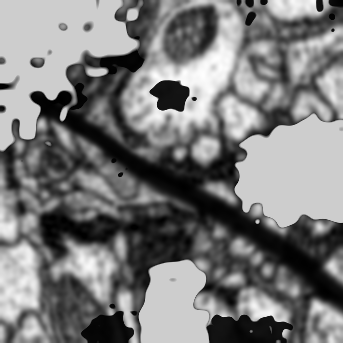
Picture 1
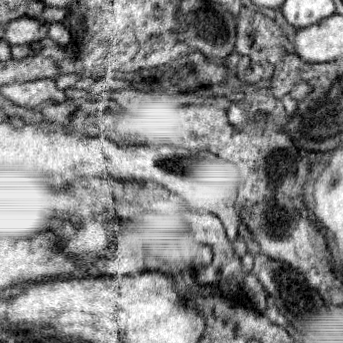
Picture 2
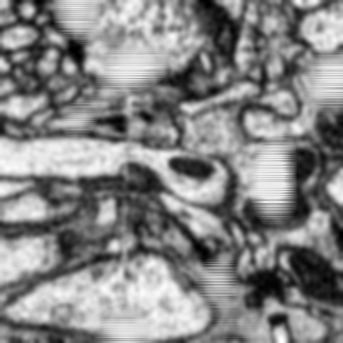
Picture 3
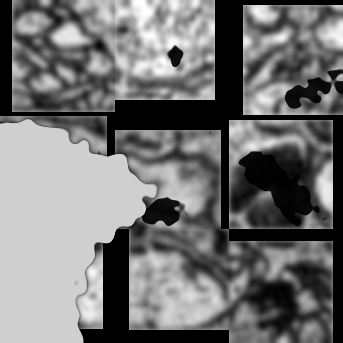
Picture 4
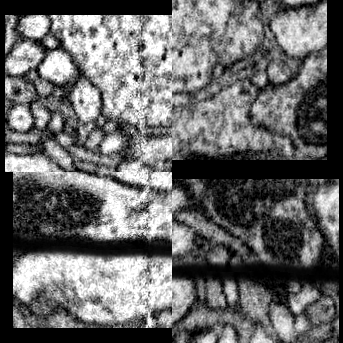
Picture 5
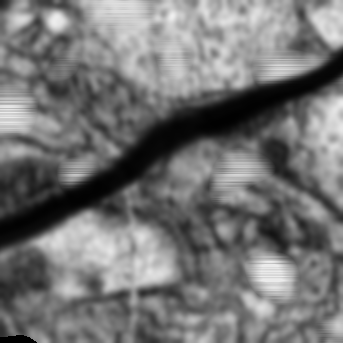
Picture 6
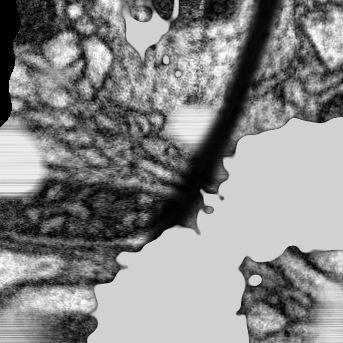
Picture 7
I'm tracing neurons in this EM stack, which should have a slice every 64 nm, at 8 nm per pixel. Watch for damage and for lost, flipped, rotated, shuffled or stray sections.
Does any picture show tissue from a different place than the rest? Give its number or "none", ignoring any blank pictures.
1

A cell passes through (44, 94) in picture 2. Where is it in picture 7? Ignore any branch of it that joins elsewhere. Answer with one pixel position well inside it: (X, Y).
(53, 94)

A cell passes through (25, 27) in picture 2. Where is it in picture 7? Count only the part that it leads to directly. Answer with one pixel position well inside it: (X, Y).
(61, 50)

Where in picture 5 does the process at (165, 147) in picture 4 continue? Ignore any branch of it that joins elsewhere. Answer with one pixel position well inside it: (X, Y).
(166, 155)

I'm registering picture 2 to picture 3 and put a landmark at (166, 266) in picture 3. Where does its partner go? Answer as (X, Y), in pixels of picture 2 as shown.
(158, 283)

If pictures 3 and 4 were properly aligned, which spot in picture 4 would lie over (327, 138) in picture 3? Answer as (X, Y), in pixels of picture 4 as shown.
(317, 135)

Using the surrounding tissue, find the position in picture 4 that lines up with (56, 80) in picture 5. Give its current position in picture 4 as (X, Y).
(63, 46)

